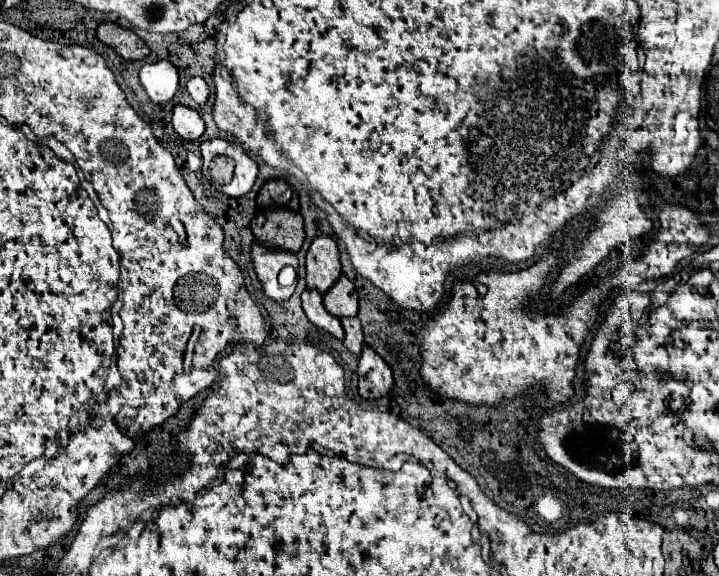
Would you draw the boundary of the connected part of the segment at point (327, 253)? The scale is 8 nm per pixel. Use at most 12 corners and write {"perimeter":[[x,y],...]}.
{"perimeter":[[318,236],[306,254],[308,288],[326,292],[340,276],[338,244]]}

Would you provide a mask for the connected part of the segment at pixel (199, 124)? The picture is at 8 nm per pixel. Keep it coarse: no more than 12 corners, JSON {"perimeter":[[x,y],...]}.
{"perimeter":[[174,106],[172,126],[186,140],[204,134],[202,116]]}

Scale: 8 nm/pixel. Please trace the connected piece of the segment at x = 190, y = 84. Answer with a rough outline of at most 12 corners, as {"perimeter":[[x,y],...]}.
{"perimeter":[[202,78],[186,82],[188,94],[202,106],[210,88]]}

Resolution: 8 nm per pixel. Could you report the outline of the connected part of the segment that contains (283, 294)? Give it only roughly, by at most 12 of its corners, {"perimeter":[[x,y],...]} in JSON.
{"perimeter":[[254,240],[250,256],[264,292],[288,300],[294,286],[280,286],[278,272],[298,266],[296,254]]}

